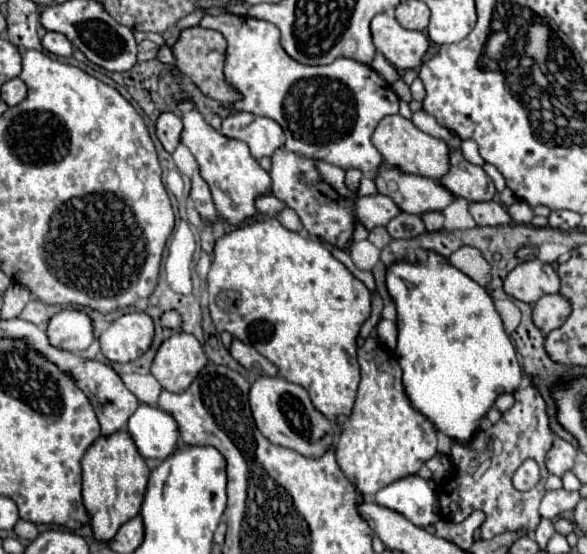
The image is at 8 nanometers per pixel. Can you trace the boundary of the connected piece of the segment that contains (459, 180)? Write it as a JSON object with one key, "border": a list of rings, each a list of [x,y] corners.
{"border":[[[451,151],[451,169],[441,179],[441,185],[455,197],[463,197],[467,201],[491,201],[495,195],[491,177],[483,171],[483,167],[465,161],[461,151]]]}

